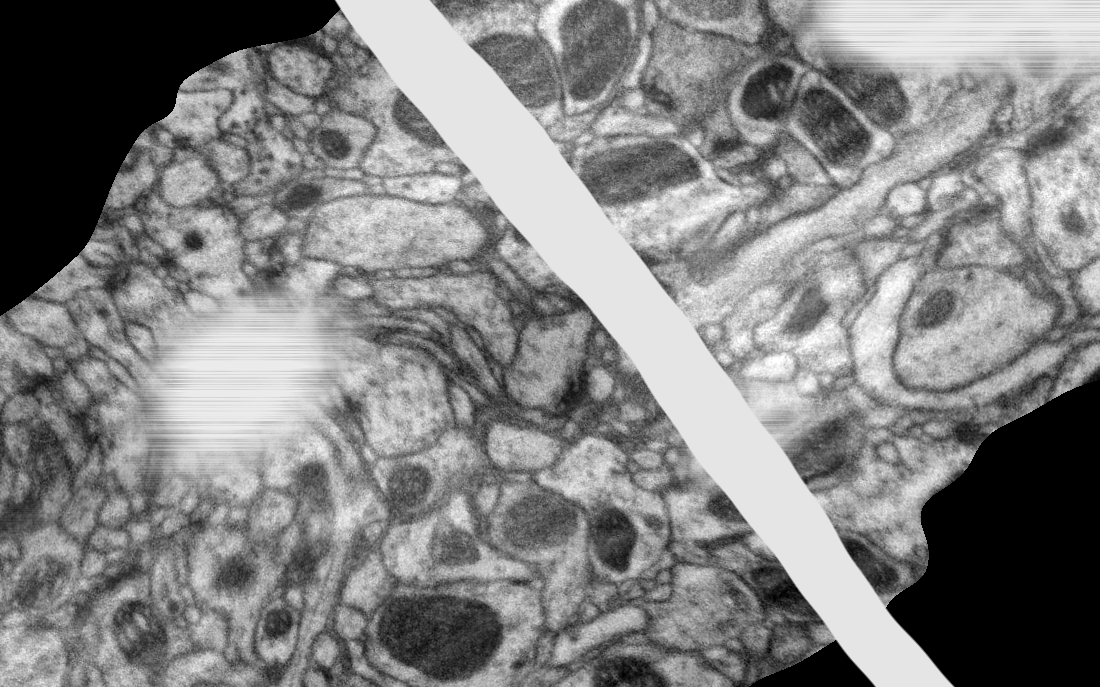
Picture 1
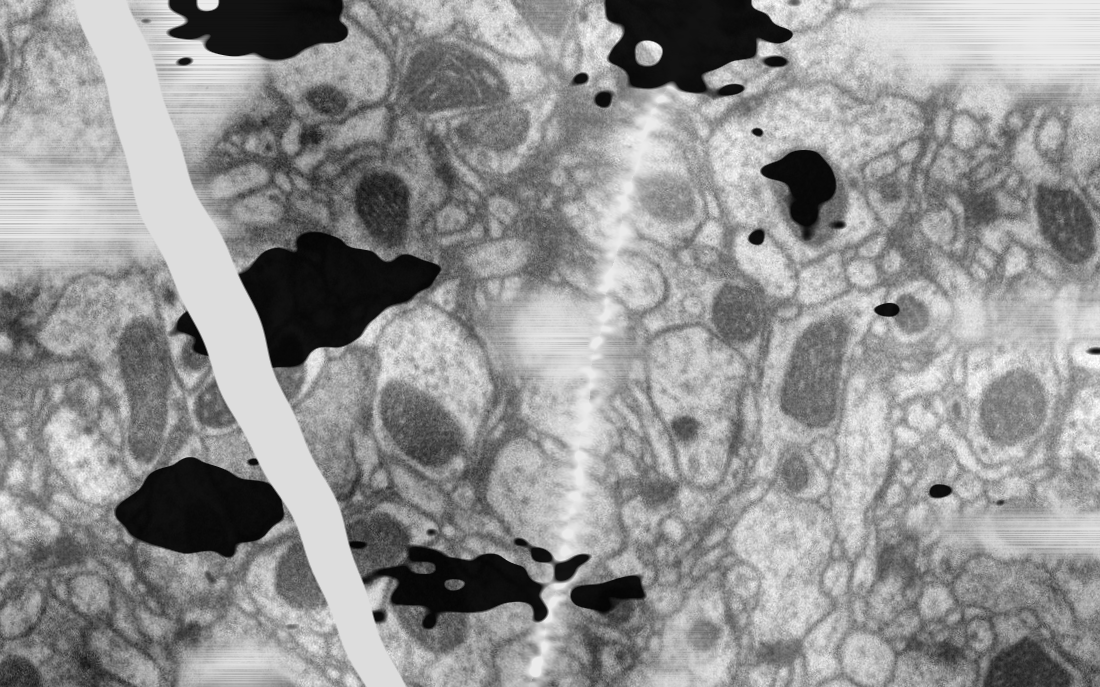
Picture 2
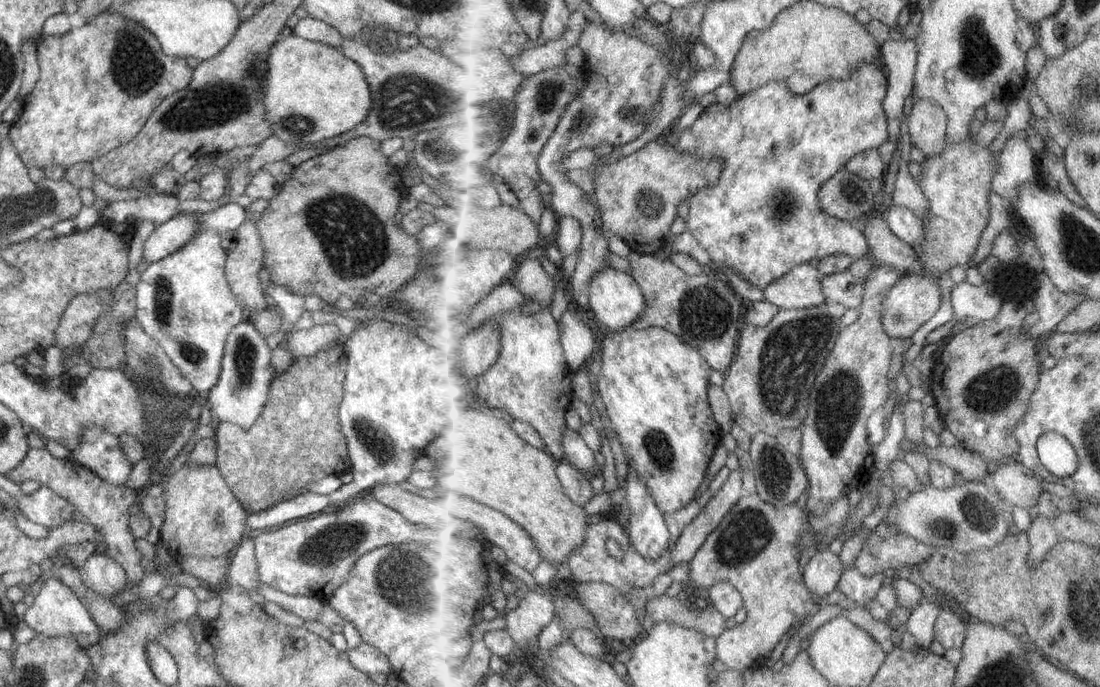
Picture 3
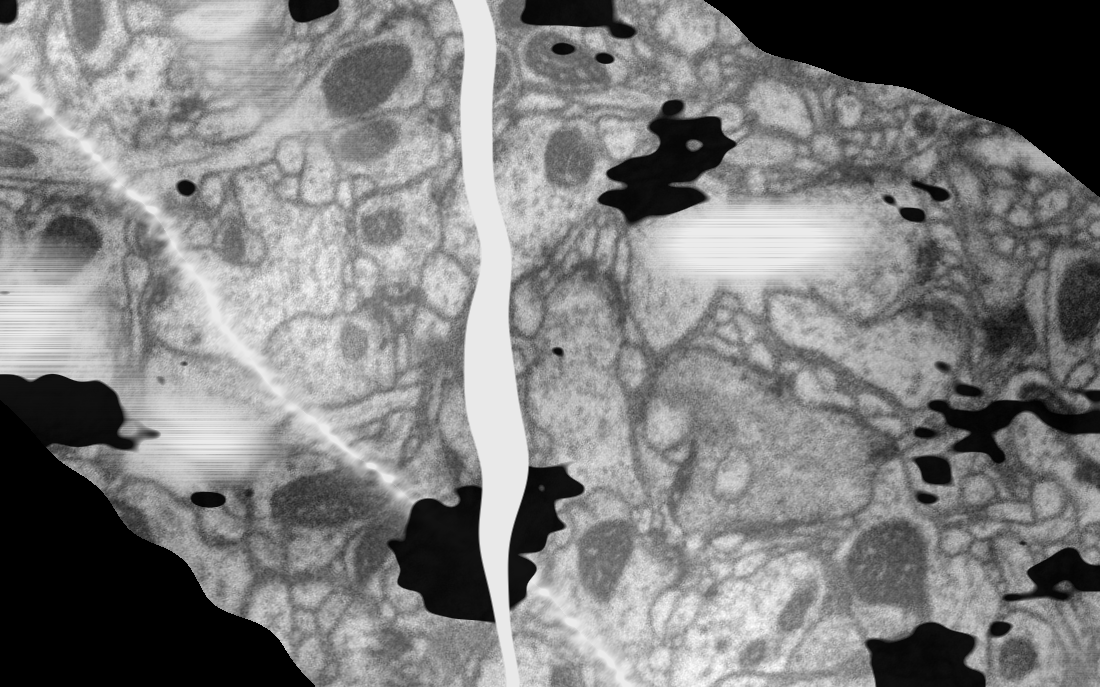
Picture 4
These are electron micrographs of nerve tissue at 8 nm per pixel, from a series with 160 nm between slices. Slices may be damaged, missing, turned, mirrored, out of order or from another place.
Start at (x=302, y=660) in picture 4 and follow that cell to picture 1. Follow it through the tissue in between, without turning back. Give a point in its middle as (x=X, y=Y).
(x=789, y=641)

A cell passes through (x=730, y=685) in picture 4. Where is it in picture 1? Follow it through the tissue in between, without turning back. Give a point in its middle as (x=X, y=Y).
(x=905, y=199)

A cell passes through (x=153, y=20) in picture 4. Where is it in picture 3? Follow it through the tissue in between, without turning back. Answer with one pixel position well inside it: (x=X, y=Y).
(x=1092, y=314)

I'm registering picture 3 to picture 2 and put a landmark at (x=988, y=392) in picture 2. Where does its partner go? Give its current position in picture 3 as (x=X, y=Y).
(x=967, y=381)

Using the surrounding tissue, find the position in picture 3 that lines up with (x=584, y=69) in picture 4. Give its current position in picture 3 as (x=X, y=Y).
(x=711, y=560)

